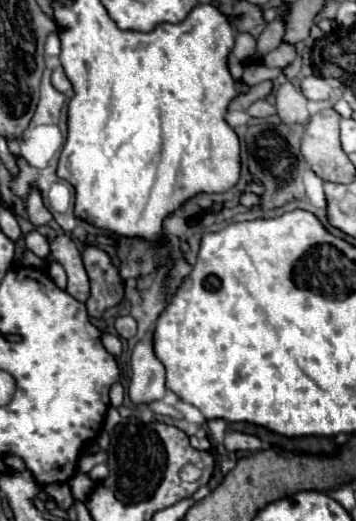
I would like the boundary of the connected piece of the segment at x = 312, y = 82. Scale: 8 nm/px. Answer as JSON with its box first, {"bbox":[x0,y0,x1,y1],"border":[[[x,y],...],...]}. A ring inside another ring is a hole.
{"bbox":[302,75,332,101],"border":[[[312,75],[312,77],[306,77],[302,81],[302,93],[304,93],[306,99],[326,101],[330,97],[330,91],[332,91],[332,85],[324,77]]]}

